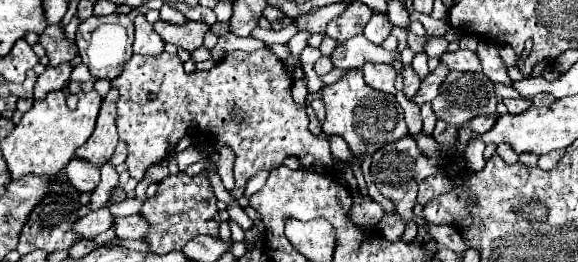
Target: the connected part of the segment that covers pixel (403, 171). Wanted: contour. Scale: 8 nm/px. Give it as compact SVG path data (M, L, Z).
M404 137L400 141L394 141L390 145L384 145L380 151L376 151L372 155L372 163L370 163L370 175L372 175L372 183L378 187L378 191L392 199L394 205L396 205L396 211L398 215L402 217L404 225L416 225L414 221L414 203L416 203L416 189L418 189L418 183L432 175L432 173L438 173L440 171L440 157L438 159L430 159L426 155L420 153L416 141L412 137Z

